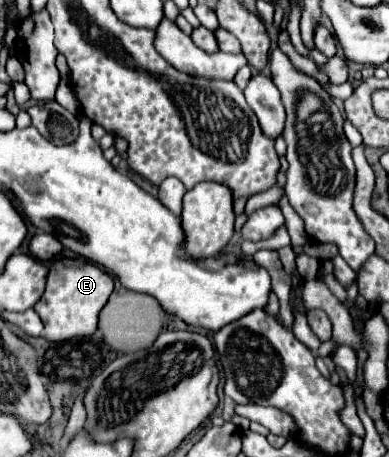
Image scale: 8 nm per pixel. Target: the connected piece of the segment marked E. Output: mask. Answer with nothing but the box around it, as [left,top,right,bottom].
[33,257,115,341]

